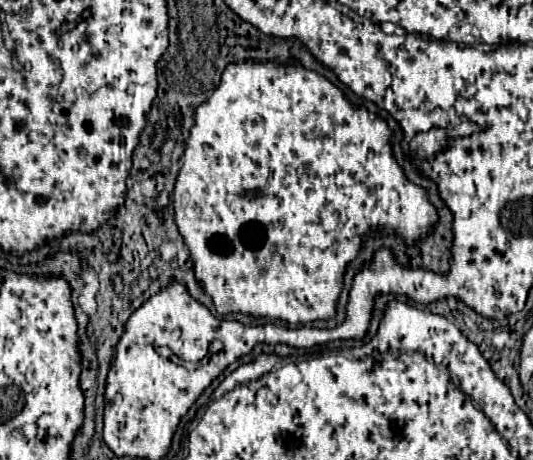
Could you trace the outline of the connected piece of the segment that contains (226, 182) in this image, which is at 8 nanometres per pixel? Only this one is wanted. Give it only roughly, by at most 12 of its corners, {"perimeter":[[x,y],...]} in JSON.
{"perimeter":[[227,65],[173,205],[217,311],[331,319],[437,223],[389,127]]}

